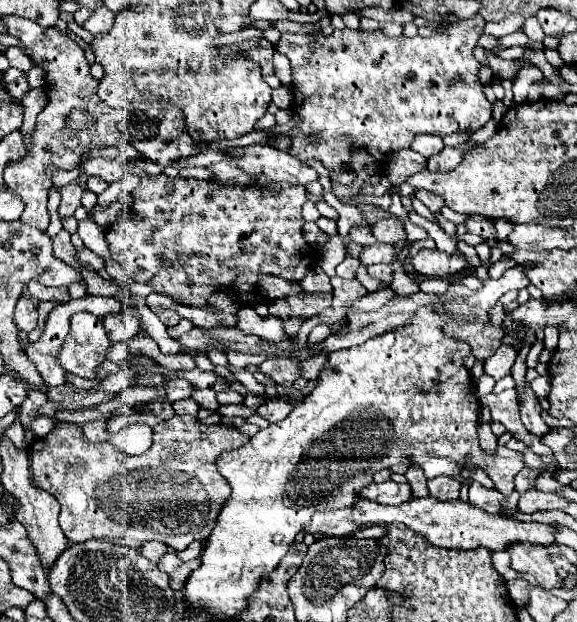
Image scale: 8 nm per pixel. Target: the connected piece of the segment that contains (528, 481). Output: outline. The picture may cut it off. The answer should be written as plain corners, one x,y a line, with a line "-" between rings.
524,462
522,470
514,479
515,490
517,490
520,494
523,494
525,490
535,487
537,478
547,471
548,470
544,471
542,469
532,469

